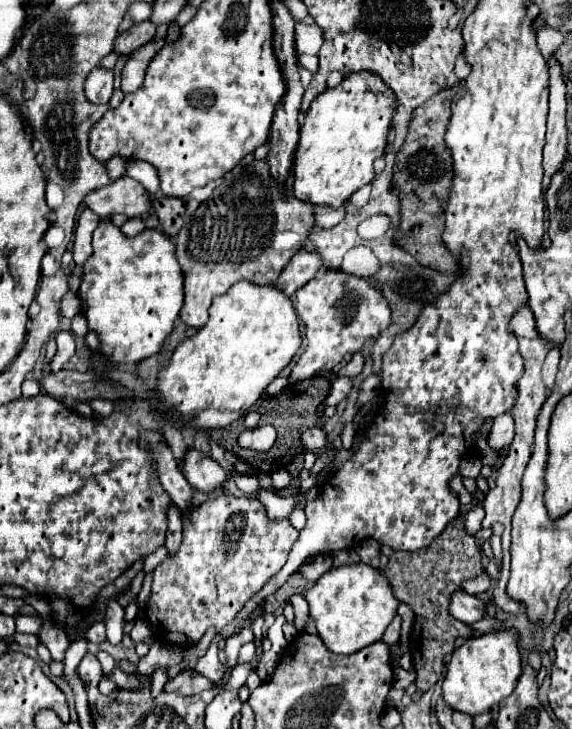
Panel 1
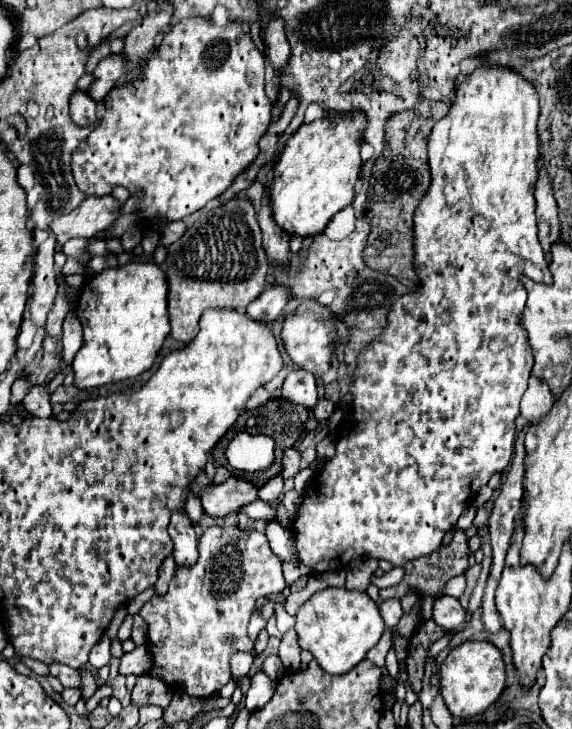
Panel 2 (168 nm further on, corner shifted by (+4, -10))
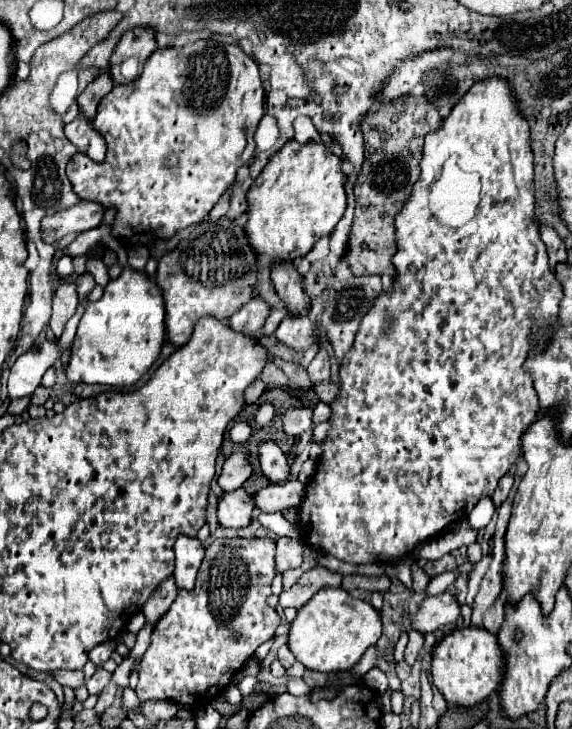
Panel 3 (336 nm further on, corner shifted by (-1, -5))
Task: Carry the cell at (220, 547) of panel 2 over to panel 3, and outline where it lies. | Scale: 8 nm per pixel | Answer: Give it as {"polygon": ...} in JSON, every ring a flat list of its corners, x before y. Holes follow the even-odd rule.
{"polygon":[[216,538,202,560,196,576,194,590,180,590,170,610,156,622,152,632,152,644,142,656,140,680,136,694,142,700,174,700,188,710,200,710,210,704,222,688,226,688,232,676,244,668,254,650,274,636,280,624,276,610,264,602,272,594,270,586,276,576,276,540,264,538],[238,630,240,640,230,642,230,632]]}

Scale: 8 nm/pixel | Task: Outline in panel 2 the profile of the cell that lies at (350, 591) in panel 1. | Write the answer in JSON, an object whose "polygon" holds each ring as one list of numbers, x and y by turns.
{"polygon":[[329,587,329,591,319,591,309,603,305,603,305,607,301,607,301,611,297,611,295,631,299,647,307,649,323,671,339,675,351,671,363,661,365,653,381,639,385,623,377,603,373,603,367,593]]}

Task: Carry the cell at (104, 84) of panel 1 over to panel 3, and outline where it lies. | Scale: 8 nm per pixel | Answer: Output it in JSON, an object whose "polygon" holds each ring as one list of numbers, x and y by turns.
{"polygon":[[80,114,64,126,66,138,70,138,72,144,78,146,80,152,90,156,94,162,102,162,106,156,106,142,100,138,98,130,94,130,94,124,90,118,82,118]]}

